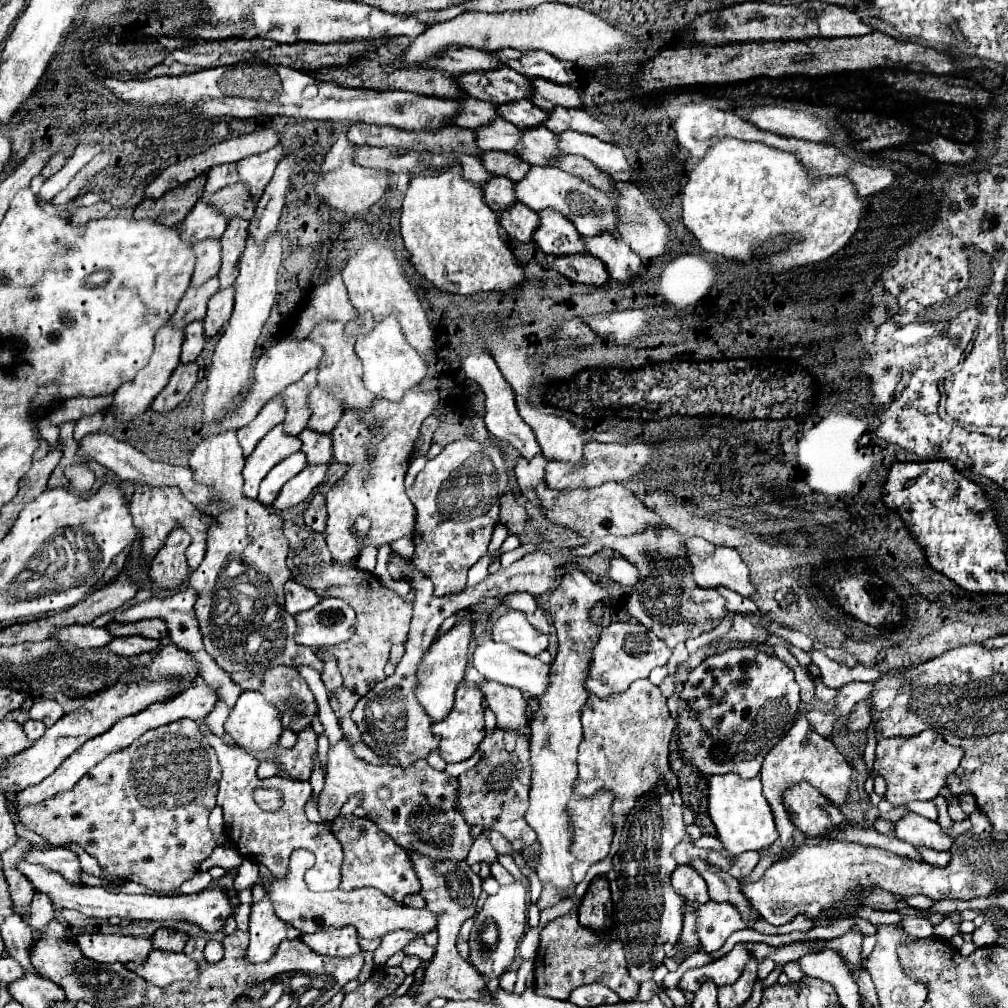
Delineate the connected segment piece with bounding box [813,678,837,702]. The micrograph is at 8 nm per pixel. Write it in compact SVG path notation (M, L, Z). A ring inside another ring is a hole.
M813 678L813 683L815 685L815 695L822 701L830 702L837 695L837 691L826 687L820 678Z

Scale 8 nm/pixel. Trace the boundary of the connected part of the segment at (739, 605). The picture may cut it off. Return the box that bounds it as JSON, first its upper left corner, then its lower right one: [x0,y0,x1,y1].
[717,586,757,614]

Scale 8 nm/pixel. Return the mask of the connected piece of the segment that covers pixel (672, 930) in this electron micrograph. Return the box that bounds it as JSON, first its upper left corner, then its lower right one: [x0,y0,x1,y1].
[613,786,687,982]

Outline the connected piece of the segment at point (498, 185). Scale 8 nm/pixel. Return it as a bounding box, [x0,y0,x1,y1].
[481,176,517,214]

